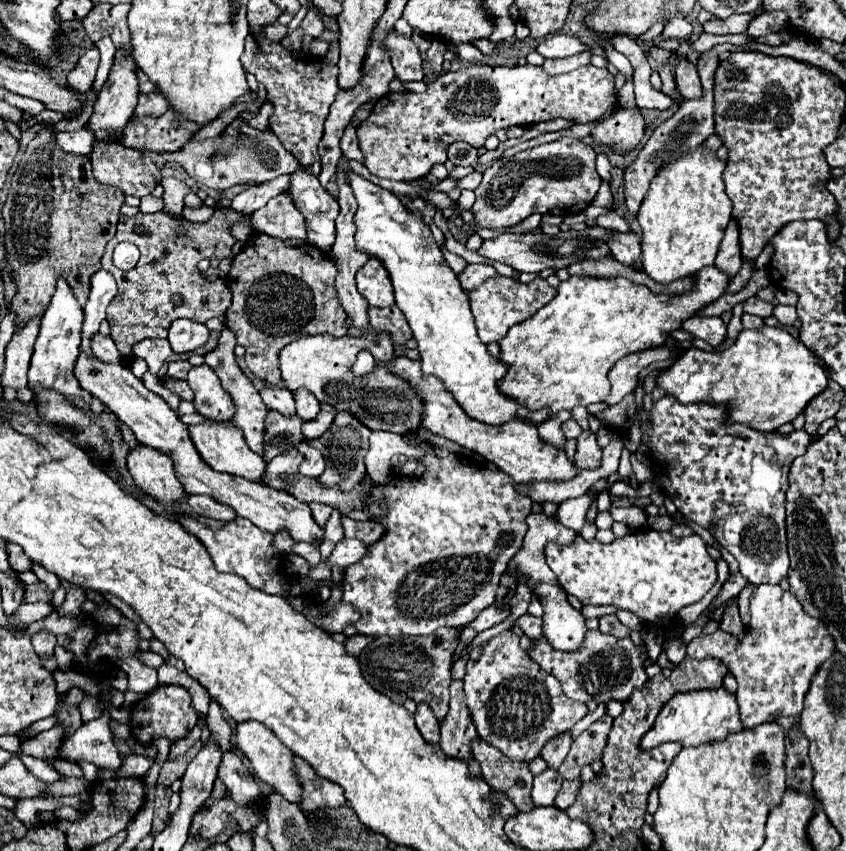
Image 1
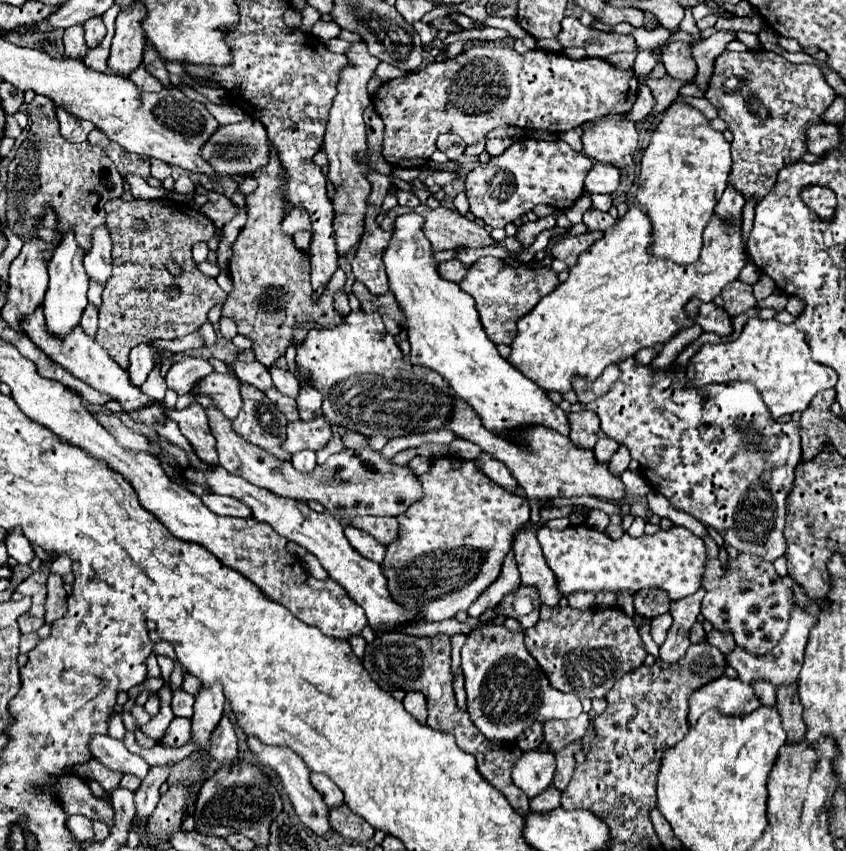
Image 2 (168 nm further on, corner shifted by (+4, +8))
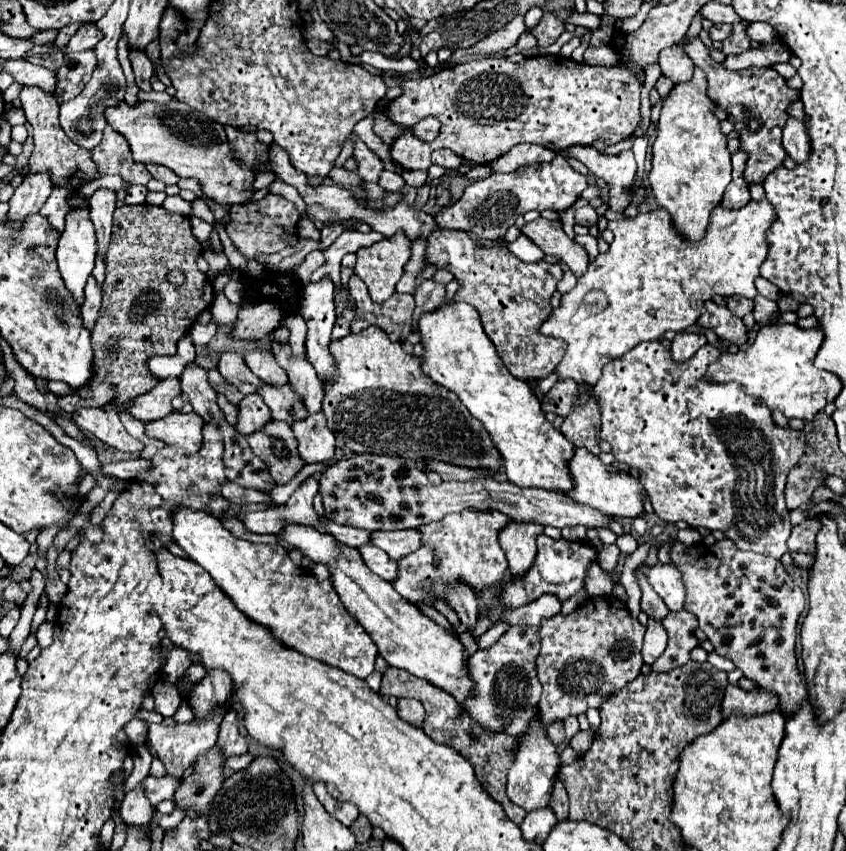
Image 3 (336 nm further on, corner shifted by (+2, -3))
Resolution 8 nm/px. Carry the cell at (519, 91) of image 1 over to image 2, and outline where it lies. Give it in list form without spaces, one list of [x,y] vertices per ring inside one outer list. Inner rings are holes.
[[[471,46],[457,58],[433,62],[421,70],[411,72],[407,78],[385,82],[373,94],[373,106],[385,122],[383,158],[395,168],[421,168],[437,150],[435,140],[443,132],[457,132],[467,144],[481,142],[485,134],[499,126],[517,126],[525,130],[541,128],[559,134],[571,128],[579,128],[593,118],[631,110],[637,98],[637,86],[639,82],[635,72],[623,72],[611,66],[607,60],[571,60],[563,54],[545,50],[517,54],[513,48]]]

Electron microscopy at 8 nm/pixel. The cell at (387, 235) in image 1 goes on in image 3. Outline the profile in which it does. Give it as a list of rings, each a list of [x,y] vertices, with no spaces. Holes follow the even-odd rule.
[[[467,303],[441,305],[441,309],[433,311],[433,315],[421,315],[419,333],[421,333],[421,345],[425,347],[423,371],[429,373],[437,385],[443,385],[445,389],[453,391],[461,399],[461,403],[465,403],[471,415],[481,419],[481,423],[485,423],[485,429],[489,431],[493,443],[501,451],[507,479],[517,487],[537,487],[537,489],[561,491],[561,493],[571,491],[573,481],[569,473],[569,461],[573,457],[575,445],[567,441],[563,433],[545,419],[541,411],[541,403],[537,395],[529,389],[527,381],[521,381],[507,371],[497,349],[485,335],[477,311]]]

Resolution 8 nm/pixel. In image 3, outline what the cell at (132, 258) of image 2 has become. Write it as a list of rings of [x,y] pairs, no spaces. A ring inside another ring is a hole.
[[[149,203],[143,205],[125,205],[115,209],[111,243],[105,257],[105,283],[103,283],[103,305],[95,327],[91,331],[93,345],[93,377],[85,387],[73,389],[69,397],[91,399],[91,405],[125,405],[137,395],[153,389],[159,379],[149,371],[147,361],[155,355],[175,355],[177,341],[191,329],[195,317],[213,303],[213,285],[205,273],[197,269],[197,257],[201,245],[191,233],[189,217],[171,213],[165,207],[155,207]],[[179,269],[187,273],[187,281],[179,287],[167,281],[167,273]]]

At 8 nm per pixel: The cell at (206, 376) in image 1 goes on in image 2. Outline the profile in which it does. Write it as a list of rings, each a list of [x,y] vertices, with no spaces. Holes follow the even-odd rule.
[[[211,372],[209,376],[201,378],[189,392],[189,400],[197,402],[201,396],[207,396],[213,404],[217,404],[217,408],[229,420],[233,420],[243,406],[243,400],[239,394],[239,382],[231,374]]]

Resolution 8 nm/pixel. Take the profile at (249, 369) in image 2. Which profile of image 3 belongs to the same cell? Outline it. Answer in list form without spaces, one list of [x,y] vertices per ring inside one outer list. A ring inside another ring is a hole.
[[[223,353],[217,365],[217,371],[223,375],[227,383],[235,385],[245,395],[257,393],[257,389],[261,387],[261,379],[257,379],[257,375],[253,375],[253,371],[245,367],[243,357],[237,353]]]

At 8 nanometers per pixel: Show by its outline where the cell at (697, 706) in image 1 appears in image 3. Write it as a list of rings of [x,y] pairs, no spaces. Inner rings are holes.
[[[727,685],[725,689],[725,699],[723,699],[723,715],[729,717],[733,711],[743,713],[743,715],[761,715],[767,711],[777,709],[779,697],[765,689],[765,687],[755,687],[751,691],[743,691],[737,685]]]

